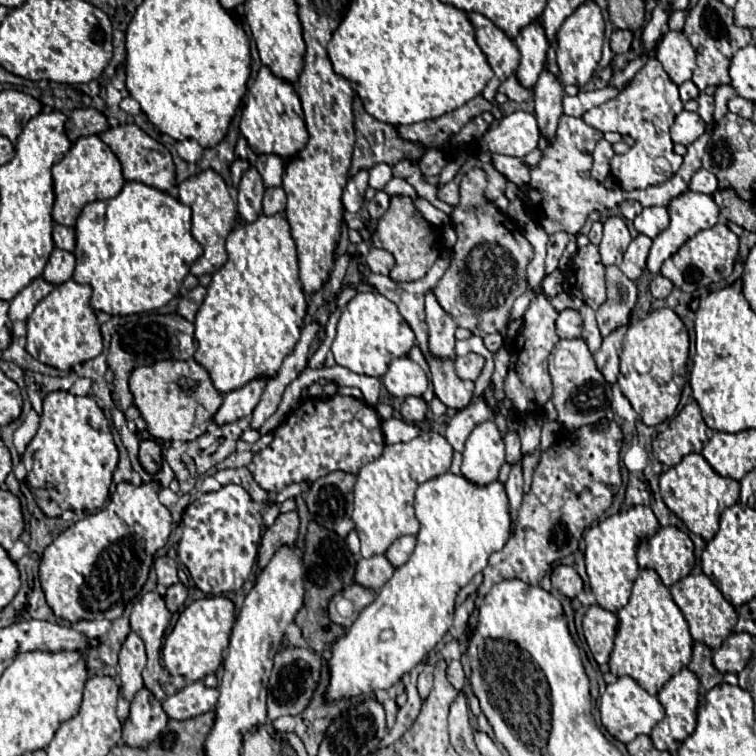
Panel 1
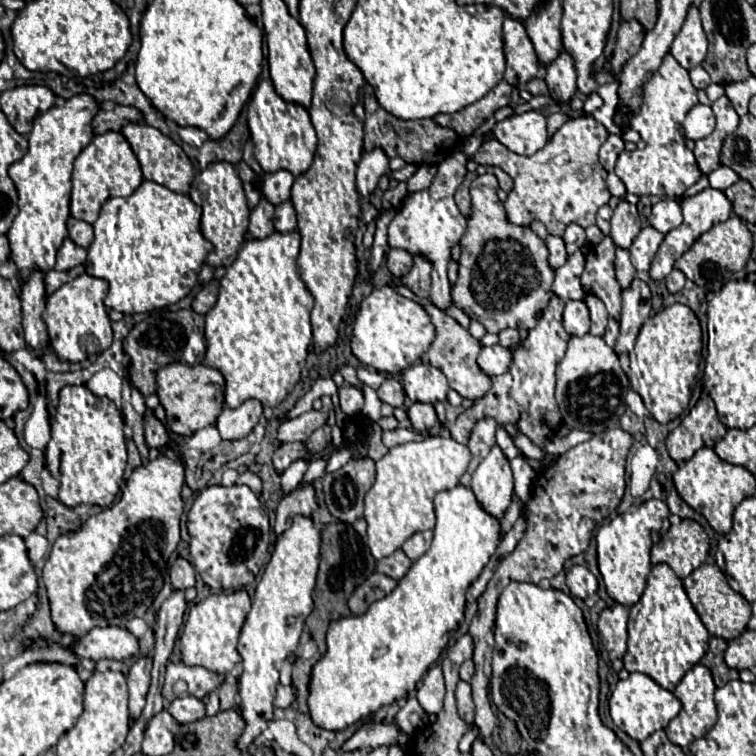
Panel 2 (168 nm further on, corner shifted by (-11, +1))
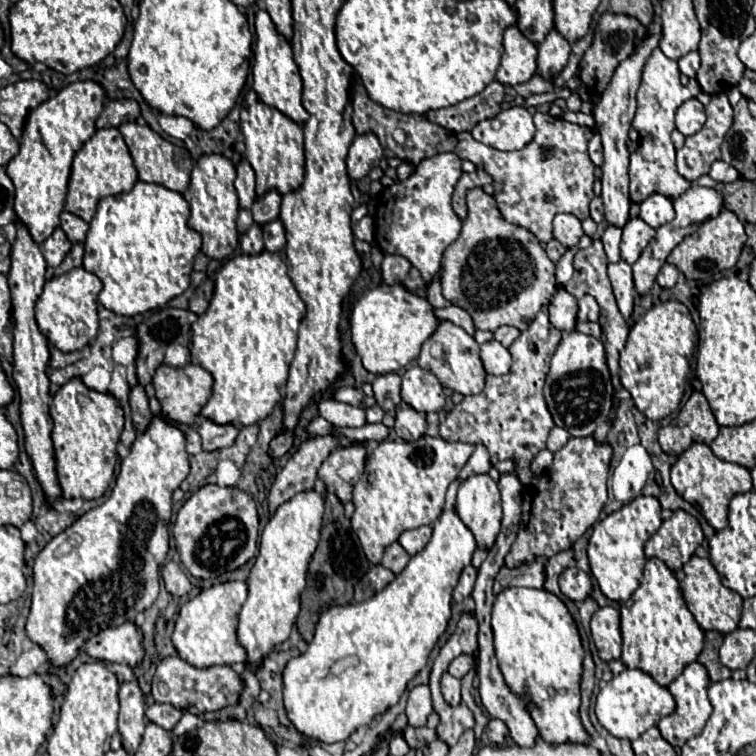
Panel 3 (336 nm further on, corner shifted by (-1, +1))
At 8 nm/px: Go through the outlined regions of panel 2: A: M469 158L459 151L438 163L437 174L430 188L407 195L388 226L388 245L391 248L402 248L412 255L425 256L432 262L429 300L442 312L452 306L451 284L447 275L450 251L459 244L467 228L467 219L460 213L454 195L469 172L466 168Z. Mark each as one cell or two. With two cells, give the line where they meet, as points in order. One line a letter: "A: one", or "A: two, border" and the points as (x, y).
A: one

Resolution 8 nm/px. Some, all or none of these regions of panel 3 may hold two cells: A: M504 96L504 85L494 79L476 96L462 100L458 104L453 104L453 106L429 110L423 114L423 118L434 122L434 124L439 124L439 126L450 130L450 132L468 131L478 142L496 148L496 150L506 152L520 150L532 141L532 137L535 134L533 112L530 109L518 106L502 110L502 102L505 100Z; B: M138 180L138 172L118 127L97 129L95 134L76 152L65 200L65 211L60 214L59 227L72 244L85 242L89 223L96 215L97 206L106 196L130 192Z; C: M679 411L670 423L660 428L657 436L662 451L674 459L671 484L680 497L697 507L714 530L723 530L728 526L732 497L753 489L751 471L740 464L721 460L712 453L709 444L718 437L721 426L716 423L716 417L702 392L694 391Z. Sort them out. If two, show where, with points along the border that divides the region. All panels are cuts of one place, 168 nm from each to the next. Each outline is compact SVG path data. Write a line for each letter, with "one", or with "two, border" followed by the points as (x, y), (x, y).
A: two, border (502, 110), (489, 118), (479, 121), (469, 131)
B: two, border (65, 211), (67, 210), (79, 215), (88, 223)
C: two, border (708, 444), (694, 442), (681, 454), (673, 458)

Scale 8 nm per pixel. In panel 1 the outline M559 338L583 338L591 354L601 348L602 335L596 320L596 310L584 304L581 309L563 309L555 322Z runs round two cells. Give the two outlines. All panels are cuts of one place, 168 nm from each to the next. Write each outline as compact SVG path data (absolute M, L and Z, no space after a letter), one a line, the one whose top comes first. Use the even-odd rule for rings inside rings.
M584 304L578 311L582 318L582 335L580 338L583 338L583 341L587 343L590 353L595 354L602 344L602 335L596 320L596 310Z
M563 309L555 322L559 338L574 339L582 335L582 318L575 309Z

